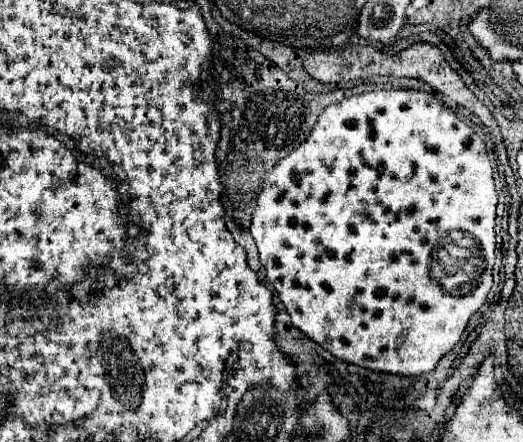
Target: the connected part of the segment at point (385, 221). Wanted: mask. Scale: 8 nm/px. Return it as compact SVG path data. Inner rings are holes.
M378 90L360 96L350 96L334 106L328 106L308 140L294 152L284 156L264 182L264 190L256 198L252 212L250 232L260 252L260 262L266 270L266 280L278 292L292 324L304 332L310 340L320 344L332 356L352 362L362 368L376 372L400 374L400 376L422 376L436 368L438 360L446 356L460 340L470 316L484 304L492 286L494 266L494 220L496 220L498 196L494 190L492 166L488 160L486 144L482 138L434 94L422 90ZM452 230L462 230L470 240L452 242L444 240Z

